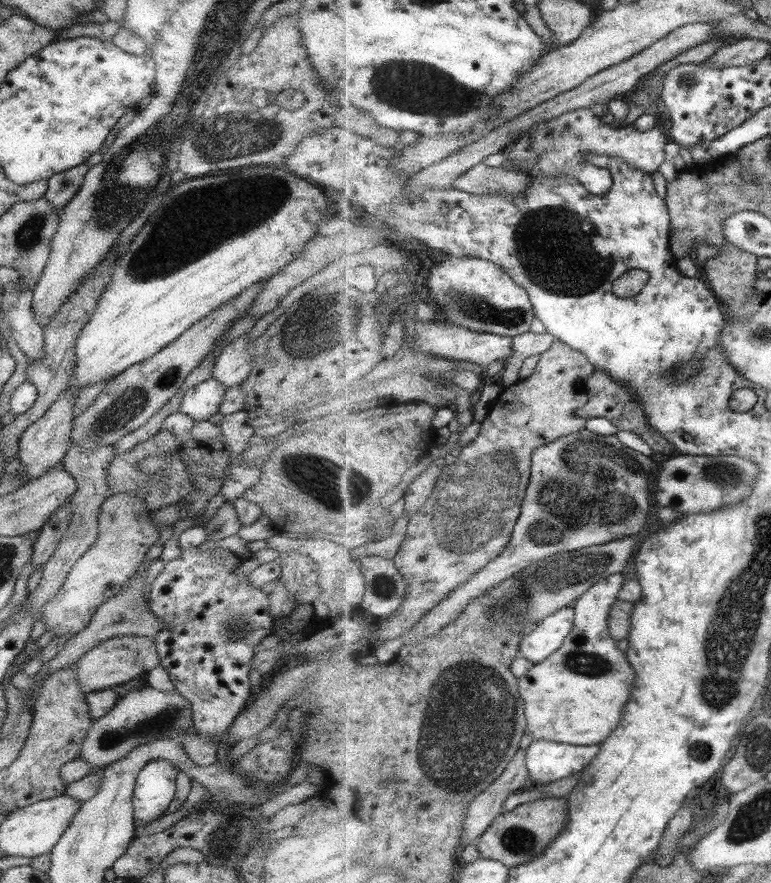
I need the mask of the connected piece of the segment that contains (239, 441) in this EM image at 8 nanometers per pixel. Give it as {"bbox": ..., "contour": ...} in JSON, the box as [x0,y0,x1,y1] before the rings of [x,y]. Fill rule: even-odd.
{"bbox":[217,409,254,463],"contour":[[[241,409],[228,414],[221,423],[217,424],[225,438],[225,447],[230,454],[229,463],[236,461],[236,456],[249,447],[247,440],[249,436],[254,435],[254,428],[248,424],[247,419],[247,413]]]}

